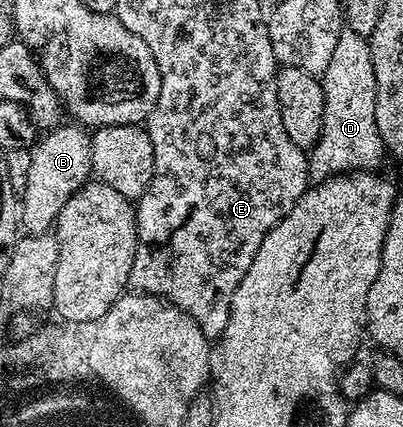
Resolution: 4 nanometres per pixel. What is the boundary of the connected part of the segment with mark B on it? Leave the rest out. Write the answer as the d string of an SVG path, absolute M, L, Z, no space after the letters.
M61 124L56 129L47 131L31 147L30 172L26 176L26 184L18 202L18 218L28 234L43 234L51 231L66 200L70 200L70 196L89 181L92 174L89 135L79 125L68 125Z

